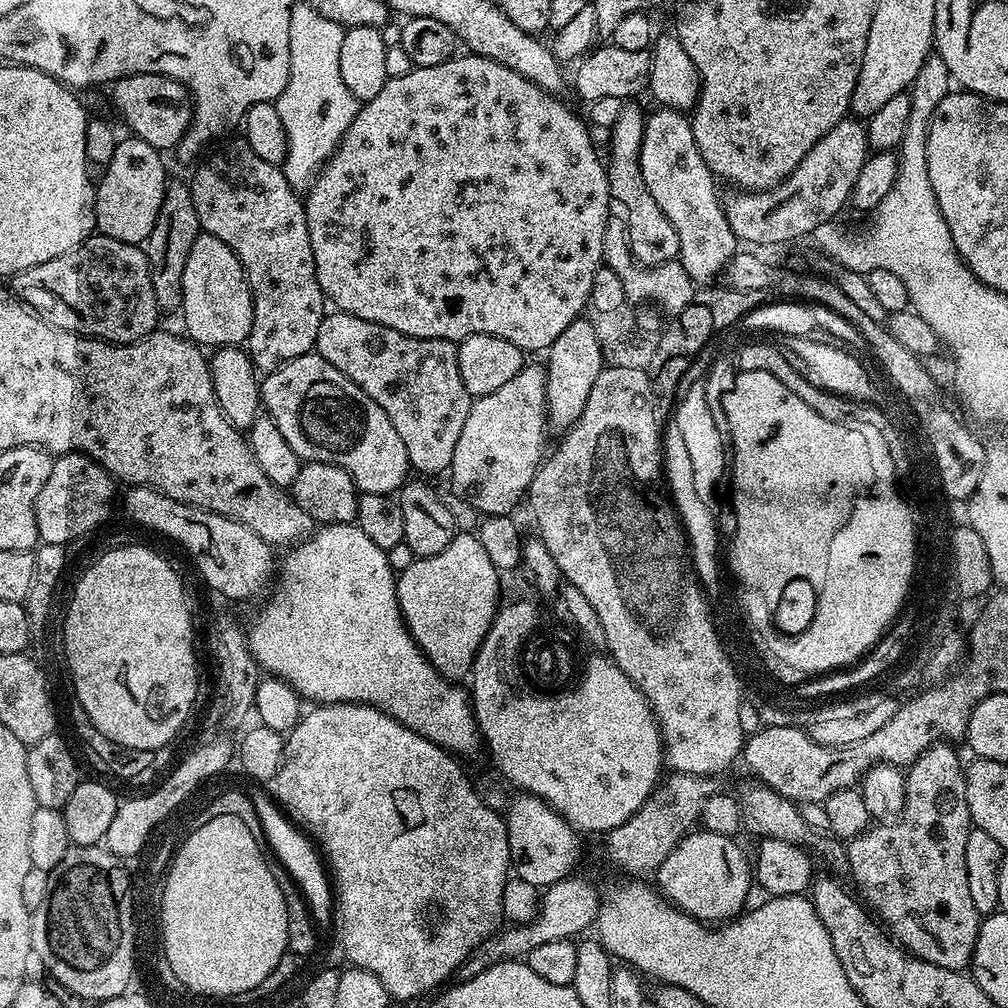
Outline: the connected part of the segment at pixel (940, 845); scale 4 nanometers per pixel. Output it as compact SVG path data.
M948 742L936 744L932 748L926 749L913 764L909 764L904 777L906 800L900 815L891 822L873 823L864 832L860 832L847 841L846 847L848 849L848 872L850 877L852 876L853 882L856 883L857 889L855 888L855 891L858 893L859 899L875 913L879 923L887 929L892 939L919 960L925 960L934 966L964 970L972 963L972 955L974 954L974 946L978 942L978 930L980 929L982 917L978 910L974 910L974 901L970 899L970 885L968 885L966 879L966 838L970 838L973 826L970 818L970 806L966 806L965 769L962 764L960 768L960 760L956 757L956 752L952 748L955 747Z

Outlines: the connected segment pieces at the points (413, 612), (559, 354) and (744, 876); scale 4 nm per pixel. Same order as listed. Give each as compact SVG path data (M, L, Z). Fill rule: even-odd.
M468 530L457 531L446 550L438 550L438 554L433 556L413 559L412 564L397 575L396 597L400 603L400 612L404 616L404 625L408 627L414 642L423 650L426 659L446 680L460 682L463 681L463 676L465 679L471 673L478 650L502 604L500 578L501 573L497 571L493 562L490 562L482 542L476 534Z
M581 318L570 322L552 345L546 349L546 402L548 403L548 422L553 429L567 430L578 422L582 410L586 410L586 398L594 390L594 378L606 367L606 351L598 334L595 333L593 321Z
M689 832L654 873L664 899L701 922L727 922L739 917L749 903L748 891L754 888L754 868L736 842L733 837L713 832Z

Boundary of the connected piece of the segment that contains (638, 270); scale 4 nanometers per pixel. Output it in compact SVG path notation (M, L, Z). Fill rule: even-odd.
M612 214L608 217L606 233L603 239L603 263L605 267L613 269L618 274L631 305L640 304L651 299L668 313L669 317L674 318L686 306L695 301L694 290L696 290L696 283L690 278L678 260L650 267L637 263L629 246L628 230L623 215L618 214L616 216L616 214Z

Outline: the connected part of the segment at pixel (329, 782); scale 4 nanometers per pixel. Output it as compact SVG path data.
M322 704L311 710L313 712L305 711L292 731L287 733L284 757L274 781L274 800L288 819L315 841L326 861L334 893L334 928L340 931L340 948L348 955L347 963L374 974L374 978L386 986L393 1001L412 1000L431 988L439 989L455 968L457 971L469 956L501 931L505 923L502 892L510 878L510 865L513 863L508 845L508 825L505 817L491 808L483 795L476 793L475 786L468 781L460 765L463 763L453 753L399 724L393 716L370 704Z

